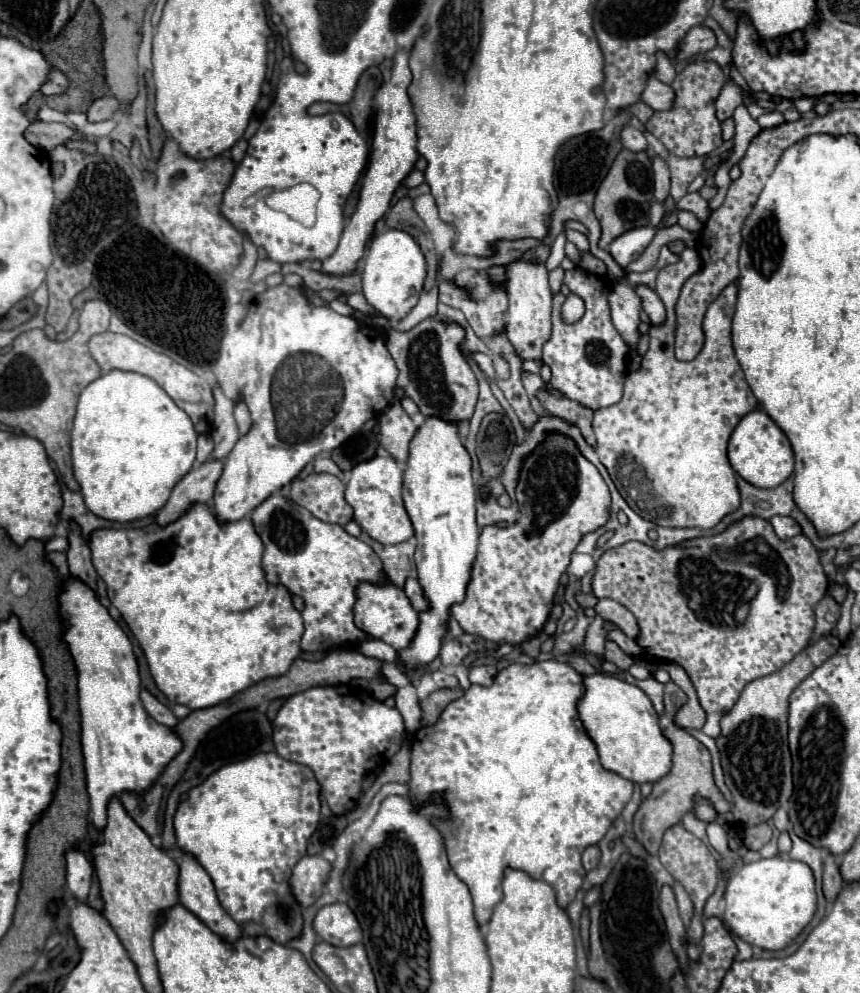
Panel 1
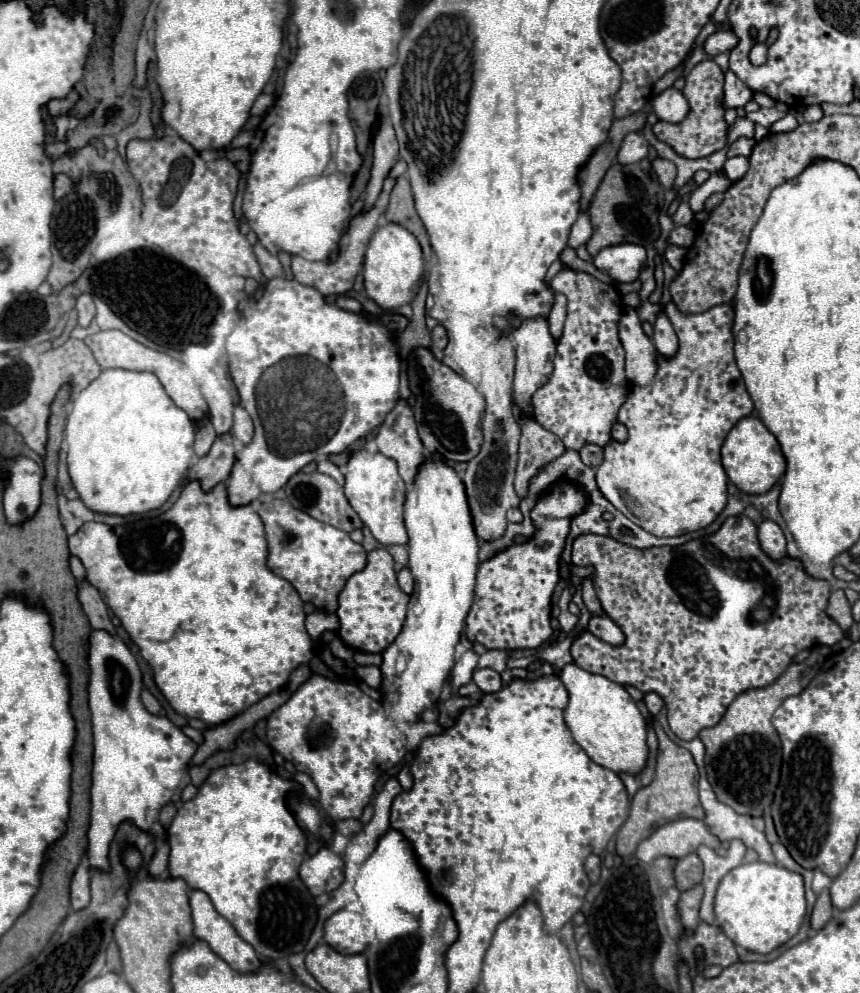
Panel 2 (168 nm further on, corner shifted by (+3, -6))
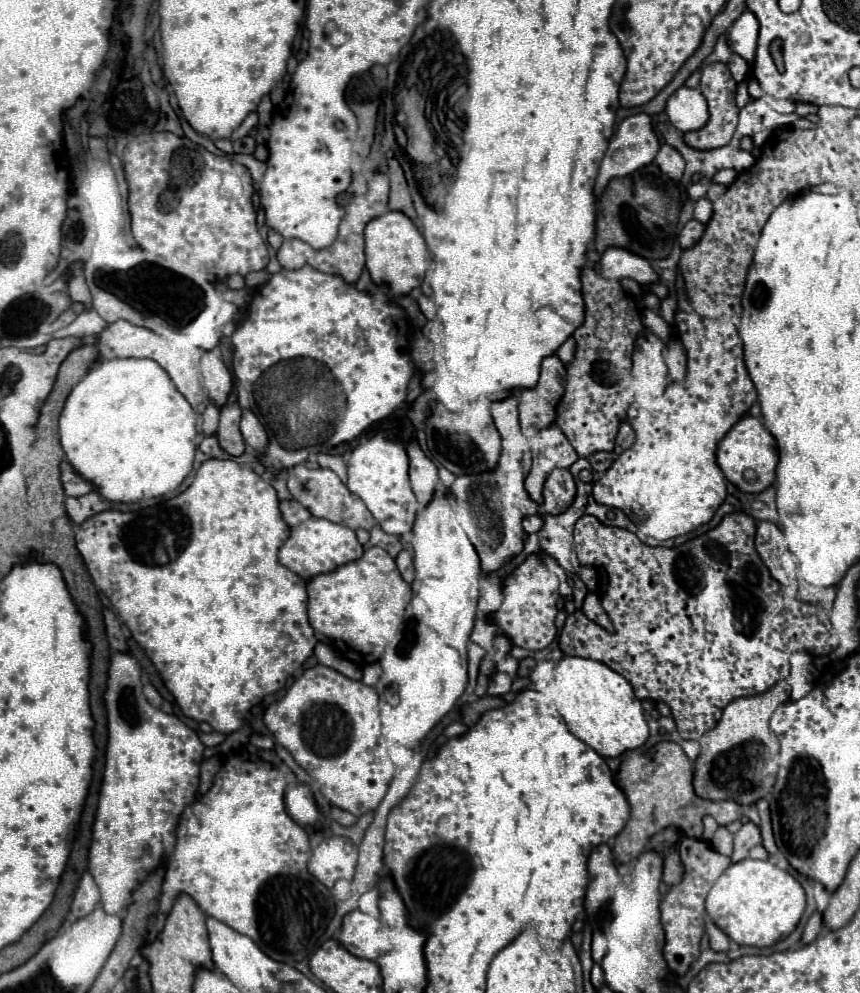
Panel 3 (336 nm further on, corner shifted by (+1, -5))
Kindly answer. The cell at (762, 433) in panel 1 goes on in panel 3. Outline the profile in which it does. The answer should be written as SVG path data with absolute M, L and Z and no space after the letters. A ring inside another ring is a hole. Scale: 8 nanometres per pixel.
M746 415L742 417L720 441L716 461L726 475L730 483L734 483L744 493L762 493L774 483L776 477L776 465L778 465L778 451L776 451L776 439L766 431L760 419Z

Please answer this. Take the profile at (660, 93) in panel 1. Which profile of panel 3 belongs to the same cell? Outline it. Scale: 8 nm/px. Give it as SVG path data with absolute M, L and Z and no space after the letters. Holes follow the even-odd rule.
M680 87L676 93L670 95L666 113L670 117L670 123L682 133L702 129L710 117L704 95L698 89L688 87Z

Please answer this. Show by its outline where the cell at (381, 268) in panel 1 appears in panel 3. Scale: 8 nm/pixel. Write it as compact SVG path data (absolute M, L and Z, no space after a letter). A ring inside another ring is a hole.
M388 211L372 219L364 229L364 243L366 243L366 267L374 283L388 283L390 293L394 295L408 295L412 289L420 287L424 273L430 265L430 255L424 237L420 235L418 227L410 217L400 211Z

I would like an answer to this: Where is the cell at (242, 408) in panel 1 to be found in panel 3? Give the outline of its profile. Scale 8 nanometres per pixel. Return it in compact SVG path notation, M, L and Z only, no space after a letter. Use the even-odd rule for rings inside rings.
M244 409L244 413L242 413L240 431L242 431L244 441L246 441L252 449L256 449L256 451L264 451L264 449L266 449L268 435L266 435L262 423L258 421L258 417L256 417L252 411L248 411L248 409Z

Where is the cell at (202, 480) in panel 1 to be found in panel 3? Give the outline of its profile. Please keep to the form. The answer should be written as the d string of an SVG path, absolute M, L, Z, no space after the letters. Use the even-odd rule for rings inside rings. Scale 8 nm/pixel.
M226 403L226 407L220 409L220 425L216 431L216 435L220 439L220 447L234 457L242 455L246 449L242 433L240 433L240 417L242 417L240 405Z

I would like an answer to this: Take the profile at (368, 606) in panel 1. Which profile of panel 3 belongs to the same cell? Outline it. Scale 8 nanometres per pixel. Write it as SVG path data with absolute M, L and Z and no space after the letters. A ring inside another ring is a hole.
M370 547L360 559L344 563L330 573L320 573L308 579L308 620L320 637L328 639L338 655L356 663L358 667L366 667L368 663L376 663L382 657L386 643L402 627L404 609L410 599L410 585L402 579L394 559L382 547Z

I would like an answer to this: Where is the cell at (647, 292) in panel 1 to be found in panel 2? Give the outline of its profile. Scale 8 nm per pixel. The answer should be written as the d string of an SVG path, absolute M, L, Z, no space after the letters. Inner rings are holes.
M660 312L660 314L656 316L652 340L654 340L656 350L658 350L662 356L666 356L666 358L674 356L674 352L676 352L676 348L678 348L678 338L676 338L674 328L672 328L672 324L670 324L670 320L666 318L664 312Z

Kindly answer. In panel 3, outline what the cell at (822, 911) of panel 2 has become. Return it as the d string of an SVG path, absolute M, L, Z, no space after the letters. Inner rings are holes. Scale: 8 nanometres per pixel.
M816 911L812 917L810 917L810 921L806 923L806 927L804 927L804 933L802 933L802 943L812 943L818 935L822 933L822 915Z

